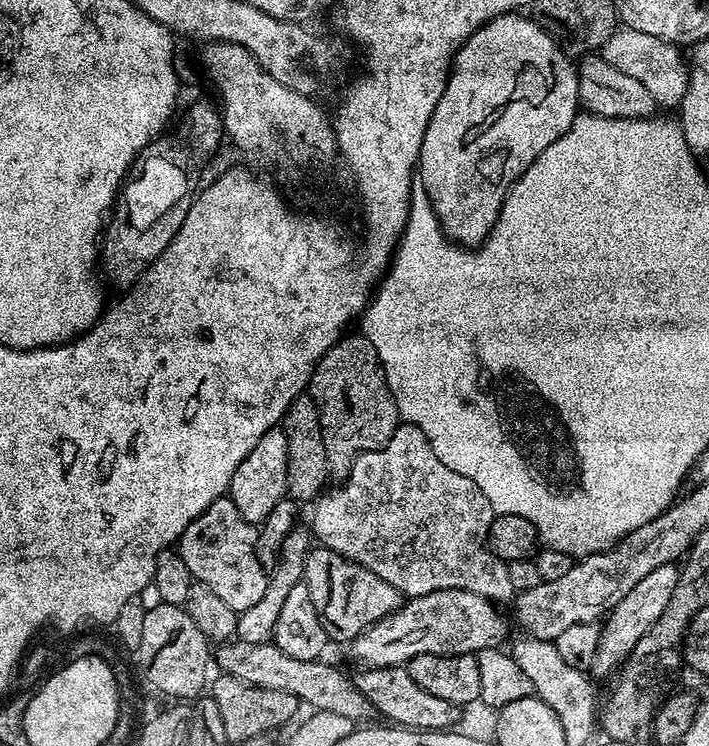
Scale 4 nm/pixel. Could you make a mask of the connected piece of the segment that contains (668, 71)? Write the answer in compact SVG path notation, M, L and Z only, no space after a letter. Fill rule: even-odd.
M621 27L613 32L612 37L603 46L602 55L610 66L622 70L622 74L630 74L630 78L638 78L650 94L654 94L657 105L661 109L675 109L682 102L688 89L689 65L680 57L681 49L662 37L653 34L638 33L637 30Z

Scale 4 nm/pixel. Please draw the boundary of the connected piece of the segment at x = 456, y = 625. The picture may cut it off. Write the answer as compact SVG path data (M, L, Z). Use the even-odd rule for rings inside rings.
M438 588L428 594L413 596L405 599L399 608L378 618L359 636L351 641L353 650L374 661L378 666L400 666L413 660L423 652L479 653L481 648L490 648L501 643L500 639L508 632L508 624L504 616L496 608L487 595L482 592L473 592L469 588Z

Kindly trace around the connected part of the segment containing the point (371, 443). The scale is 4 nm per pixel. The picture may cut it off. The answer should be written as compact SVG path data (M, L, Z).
M363 334L348 335L341 335L336 345L318 361L310 381L310 394L320 407L320 425L324 435L328 466L333 473L340 472L339 474L347 473L360 453L368 452L372 448L381 448L402 423L396 397L390 390L384 367L380 365L374 346Z

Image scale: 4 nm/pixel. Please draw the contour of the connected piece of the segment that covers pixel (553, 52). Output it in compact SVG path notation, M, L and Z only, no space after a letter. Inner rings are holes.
M524 14L499 16L484 24L456 53L446 90L422 138L418 180L444 232L461 246L478 246L498 222L512 183L534 158L576 121L581 111L577 65L555 36Z

